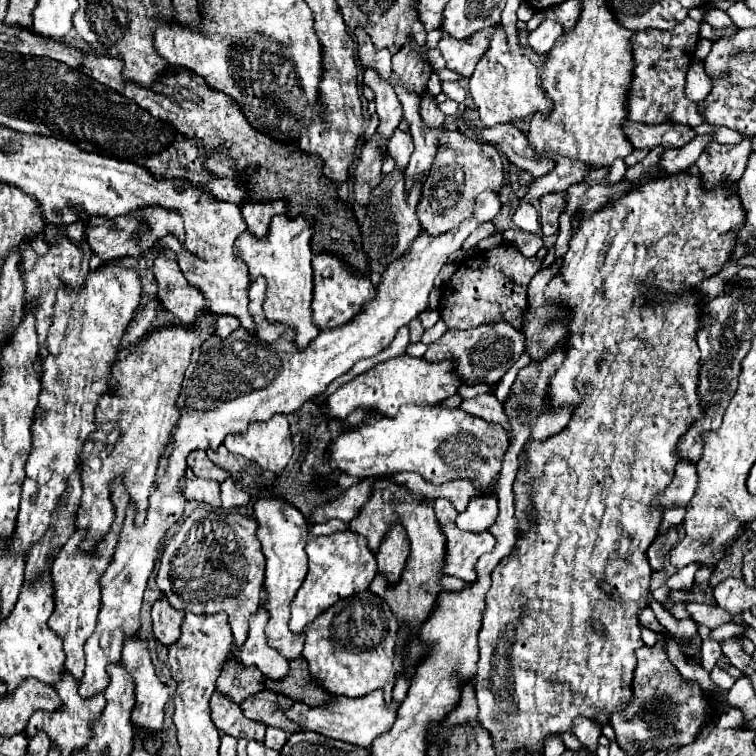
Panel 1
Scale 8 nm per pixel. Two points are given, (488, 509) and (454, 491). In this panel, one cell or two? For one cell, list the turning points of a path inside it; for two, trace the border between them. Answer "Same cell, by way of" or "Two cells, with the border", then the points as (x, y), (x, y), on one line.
Two cells, with the border (459, 513), (465, 512), (467, 505), (470, 503), (470, 500), (473, 500), (475, 497), (485, 495), (496, 495)

